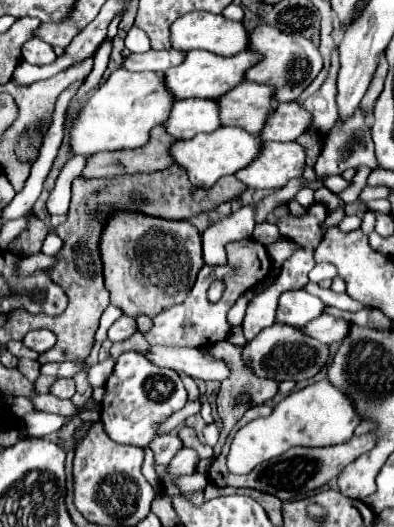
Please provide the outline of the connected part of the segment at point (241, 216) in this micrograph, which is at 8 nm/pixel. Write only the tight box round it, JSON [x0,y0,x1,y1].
[202,202,256,264]

